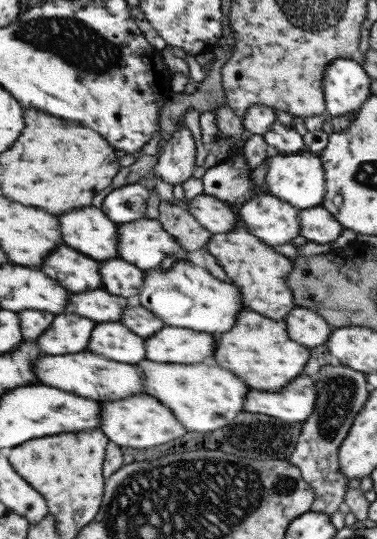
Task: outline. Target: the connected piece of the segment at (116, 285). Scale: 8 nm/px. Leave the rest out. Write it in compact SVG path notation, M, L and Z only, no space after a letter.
M121 257L100 261L103 288L125 299L136 299L144 287L146 271Z

